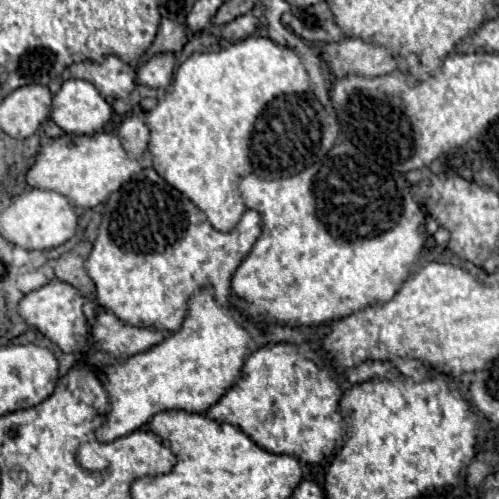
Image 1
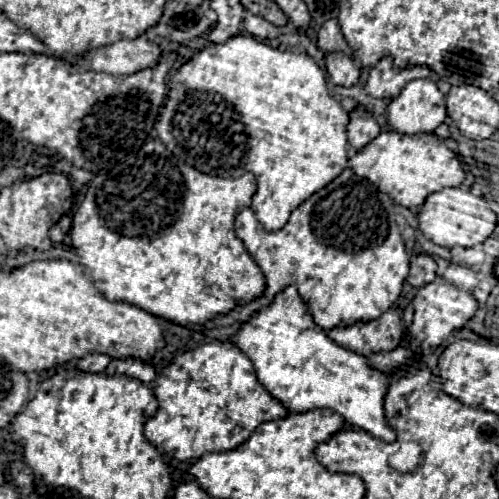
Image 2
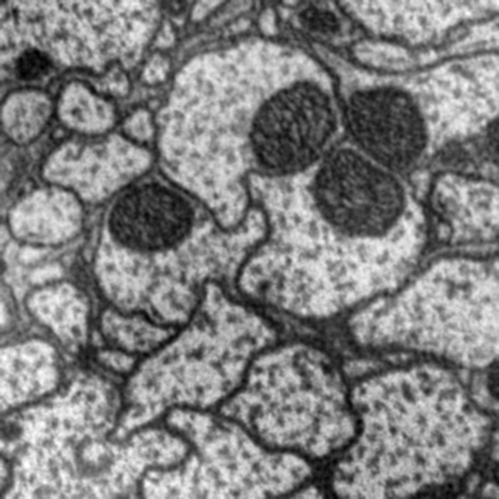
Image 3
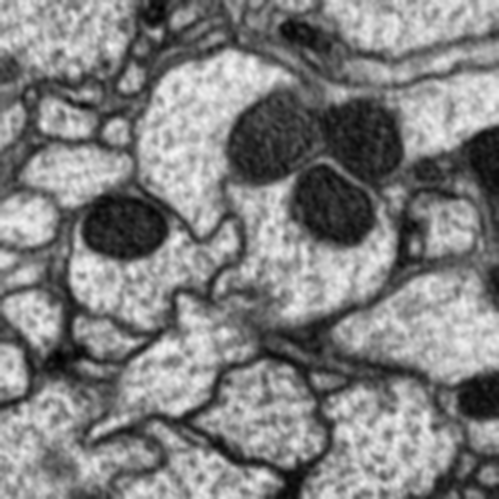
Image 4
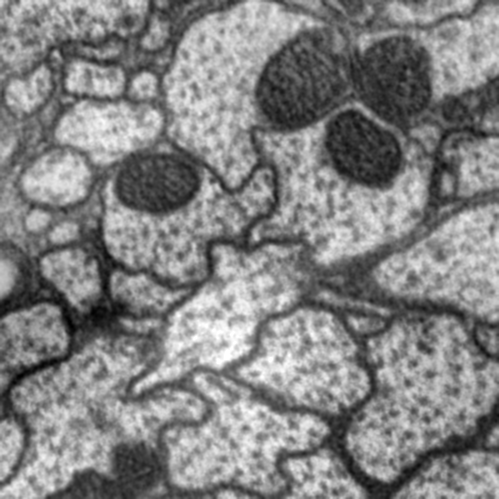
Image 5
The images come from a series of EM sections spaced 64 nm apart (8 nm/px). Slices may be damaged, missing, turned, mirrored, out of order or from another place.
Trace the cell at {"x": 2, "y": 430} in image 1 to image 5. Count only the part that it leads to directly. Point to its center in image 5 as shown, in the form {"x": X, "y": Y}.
{"x": 95, "y": 460}

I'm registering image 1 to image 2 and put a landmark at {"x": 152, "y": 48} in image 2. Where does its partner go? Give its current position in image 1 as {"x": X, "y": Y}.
{"x": 346, "y": 48}

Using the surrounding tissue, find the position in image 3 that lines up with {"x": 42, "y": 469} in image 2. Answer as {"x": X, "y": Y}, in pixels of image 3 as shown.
{"x": 456, "y": 469}

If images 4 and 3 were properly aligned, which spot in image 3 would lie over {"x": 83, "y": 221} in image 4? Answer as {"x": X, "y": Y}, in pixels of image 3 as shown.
{"x": 111, "y": 212}

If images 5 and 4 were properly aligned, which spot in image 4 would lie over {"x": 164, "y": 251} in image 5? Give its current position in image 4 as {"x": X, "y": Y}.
{"x": 129, "y": 296}

